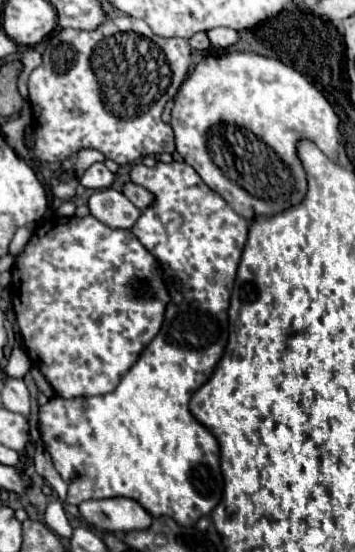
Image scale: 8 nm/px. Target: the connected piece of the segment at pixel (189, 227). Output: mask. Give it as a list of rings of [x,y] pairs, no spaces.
[[[157,162],[155,168],[135,164],[129,176],[133,184],[139,184],[155,194],[155,204],[141,212],[131,232],[161,262],[165,274],[171,274],[167,278],[171,302],[195,308],[201,316],[187,316],[187,330],[183,330],[183,342],[179,338],[179,344],[177,340],[171,340],[169,344],[165,330],[161,330],[141,352],[129,374],[121,378],[115,392],[93,398],[51,398],[39,408],[39,424],[55,470],[65,482],[69,482],[67,504],[77,506],[91,498],[123,496],[137,500],[153,518],[169,516],[181,526],[193,526],[201,516],[207,516],[219,504],[223,496],[223,476],[219,468],[219,444],[215,436],[189,414],[189,400],[193,392],[211,378],[225,352],[229,296],[237,264],[247,242],[249,222],[233,212],[233,208],[229,208],[229,204],[185,162]]]

